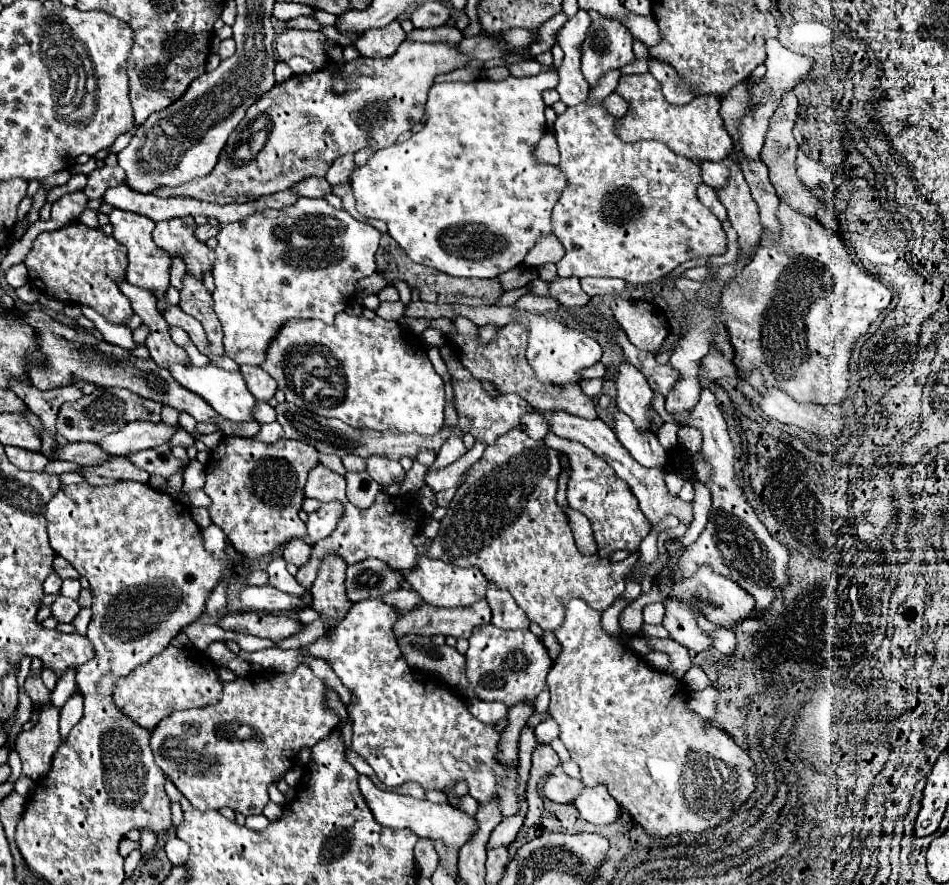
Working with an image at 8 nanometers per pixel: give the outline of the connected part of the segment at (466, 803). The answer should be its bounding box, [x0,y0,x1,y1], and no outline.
[457,796,477,816]

